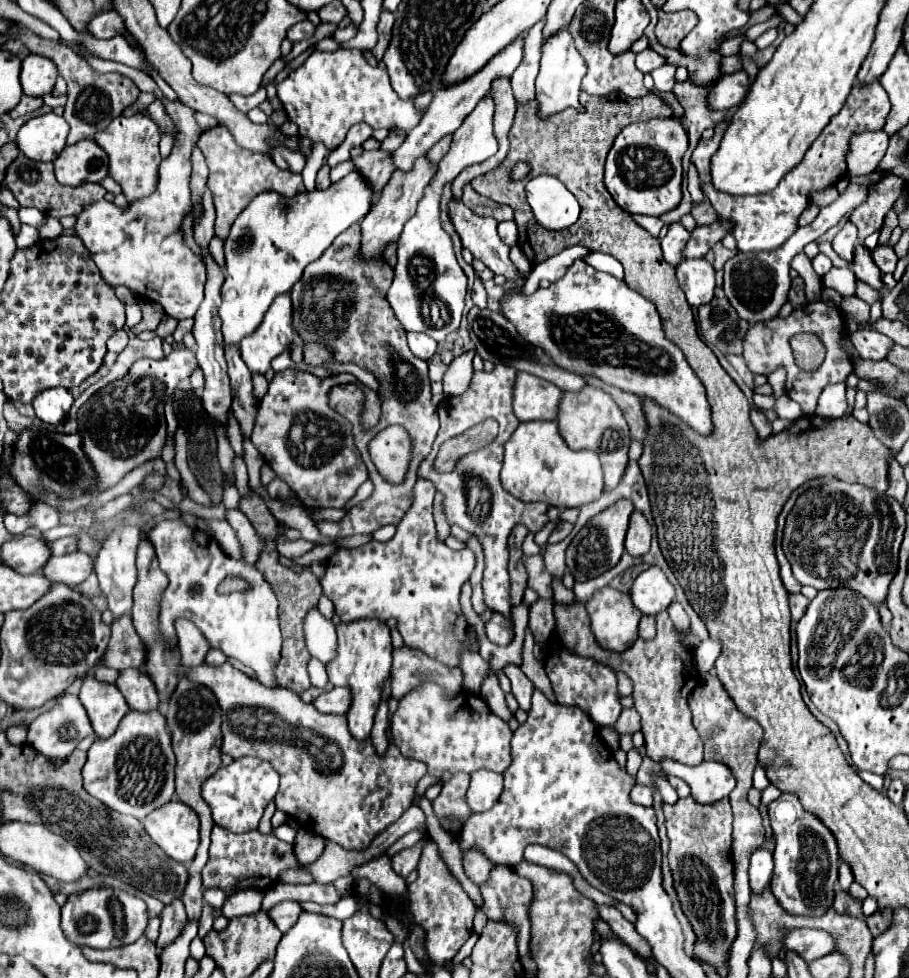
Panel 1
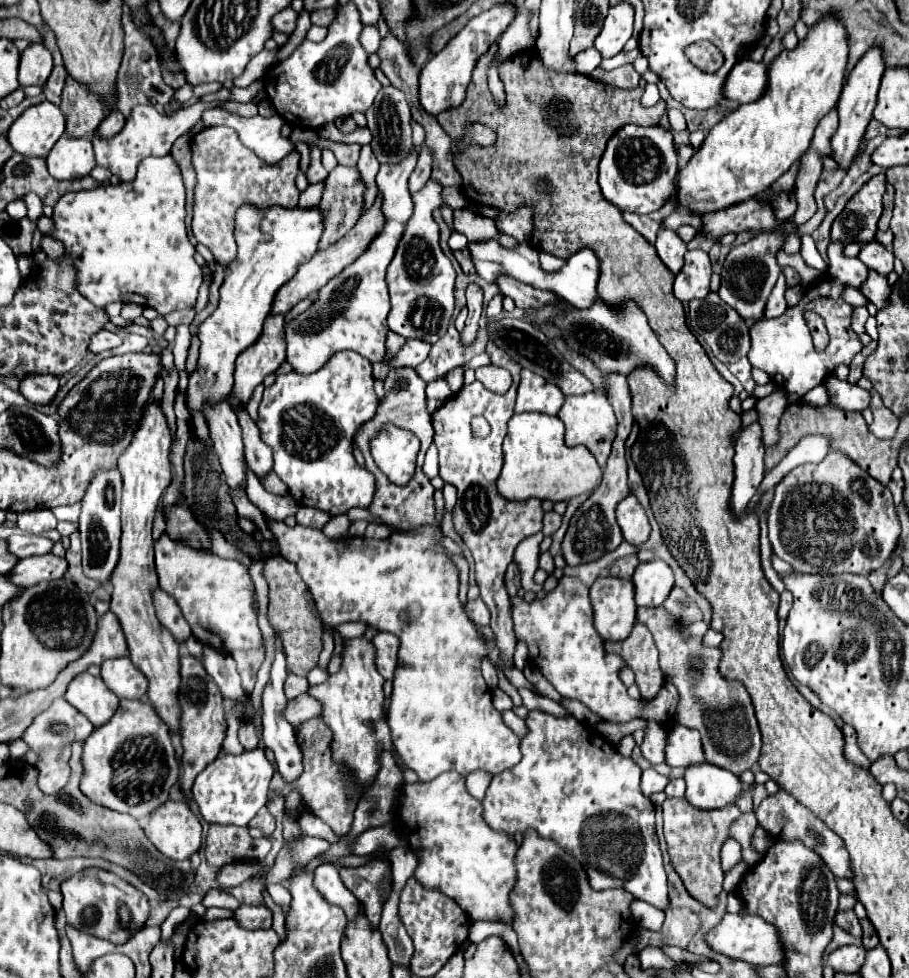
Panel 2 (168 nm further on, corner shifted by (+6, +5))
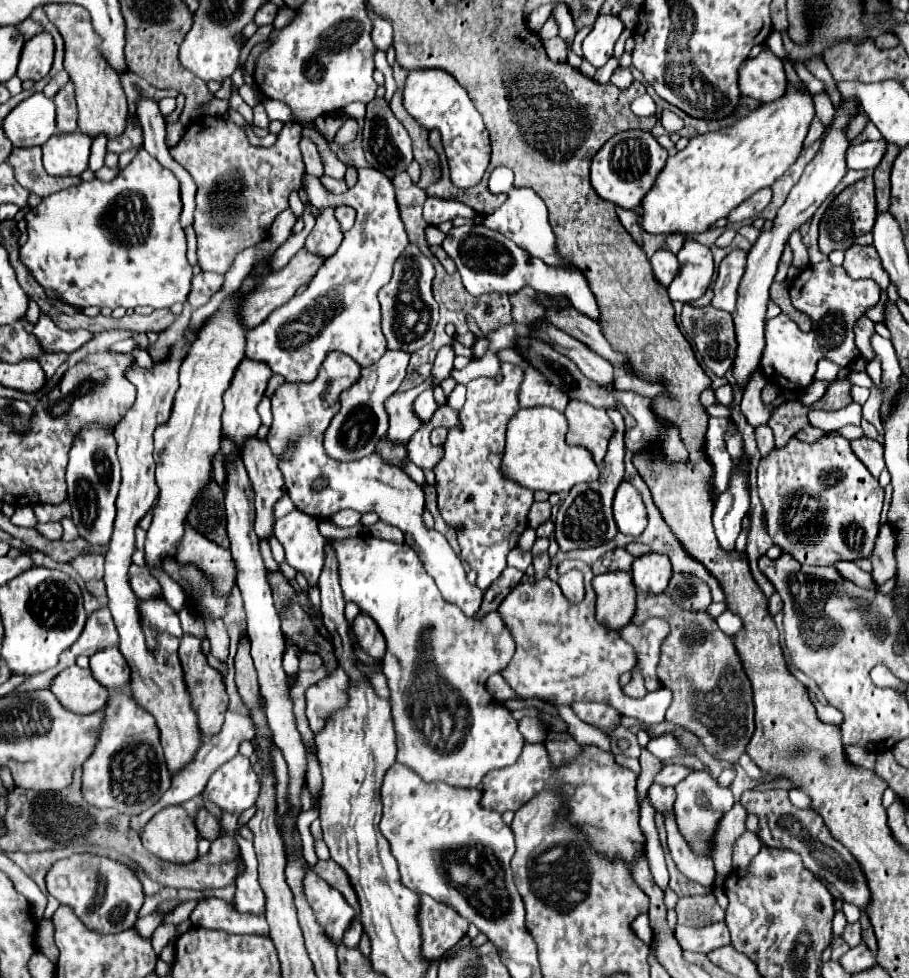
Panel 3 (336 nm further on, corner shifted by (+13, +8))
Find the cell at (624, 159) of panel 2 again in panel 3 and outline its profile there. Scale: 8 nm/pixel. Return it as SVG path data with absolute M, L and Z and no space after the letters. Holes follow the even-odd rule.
M625 130L607 140L595 154L591 162L591 184L603 200L633 210L641 206L643 196L655 184L655 178L663 170L665 162L667 162L667 150L659 146L659 142L653 138L651 132Z

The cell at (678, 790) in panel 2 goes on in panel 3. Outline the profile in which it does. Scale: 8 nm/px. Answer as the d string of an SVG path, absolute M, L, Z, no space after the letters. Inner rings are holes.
M653 784L651 788L649 788L649 802L651 802L651 806L657 810L657 812L661 812L661 814L665 814L665 816L669 816L671 812L673 812L673 802L675 802L675 788L671 788L671 786L659 786L659 784Z

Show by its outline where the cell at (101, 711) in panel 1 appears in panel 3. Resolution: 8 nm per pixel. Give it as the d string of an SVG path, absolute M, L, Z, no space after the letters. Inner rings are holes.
M79 666L59 672L55 682L51 682L51 692L67 710L77 714L93 714L101 710L109 698L107 688L93 678L91 670Z

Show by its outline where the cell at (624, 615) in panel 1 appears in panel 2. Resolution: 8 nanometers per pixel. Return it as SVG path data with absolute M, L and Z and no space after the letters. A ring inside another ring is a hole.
M596 579L590 587L594 627L604 641L622 641L630 635L636 621L636 603L632 581Z

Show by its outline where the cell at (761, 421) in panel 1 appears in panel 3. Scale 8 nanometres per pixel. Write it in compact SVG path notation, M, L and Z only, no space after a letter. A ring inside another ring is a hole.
M743 456L739 466L733 466L729 490L721 492L713 508L713 526L717 540L725 552L735 550L735 540L741 532L741 520L749 512L749 460Z

